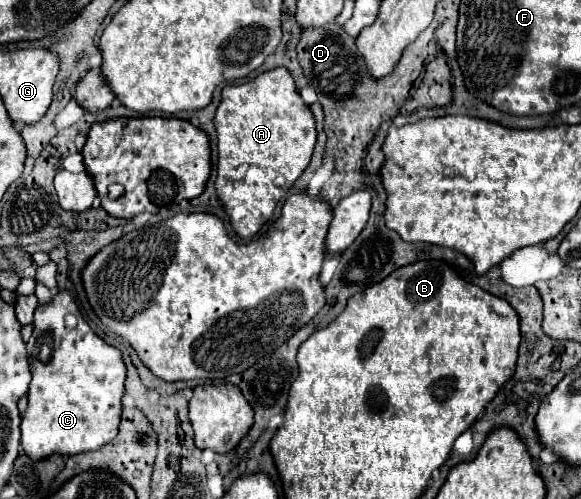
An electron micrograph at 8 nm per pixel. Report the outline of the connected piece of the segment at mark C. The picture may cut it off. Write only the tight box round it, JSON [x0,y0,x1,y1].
[22,291,126,461]

